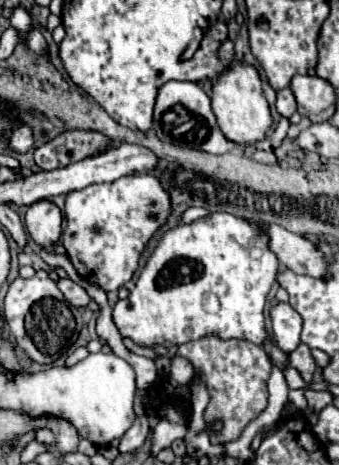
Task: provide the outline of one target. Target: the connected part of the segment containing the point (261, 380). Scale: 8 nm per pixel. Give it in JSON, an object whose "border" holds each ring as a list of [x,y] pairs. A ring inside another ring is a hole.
{"border":[[[204,337],[200,341],[190,341],[178,347],[178,357],[186,357],[196,371],[196,377],[206,385],[210,393],[210,403],[206,407],[206,421],[212,427],[214,423],[222,423],[218,431],[212,429],[210,441],[212,445],[224,445],[228,441],[236,441],[242,429],[256,419],[268,407],[268,389],[266,381],[270,377],[272,361],[264,349],[244,339],[220,341],[218,337]]]}

